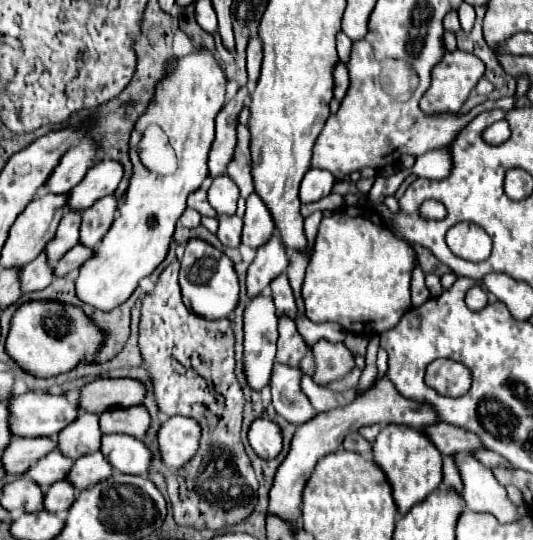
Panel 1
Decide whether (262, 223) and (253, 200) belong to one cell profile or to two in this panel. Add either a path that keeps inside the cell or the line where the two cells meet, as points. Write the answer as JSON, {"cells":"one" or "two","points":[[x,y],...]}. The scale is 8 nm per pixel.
{"cells":"one","points":[[263,222]]}

